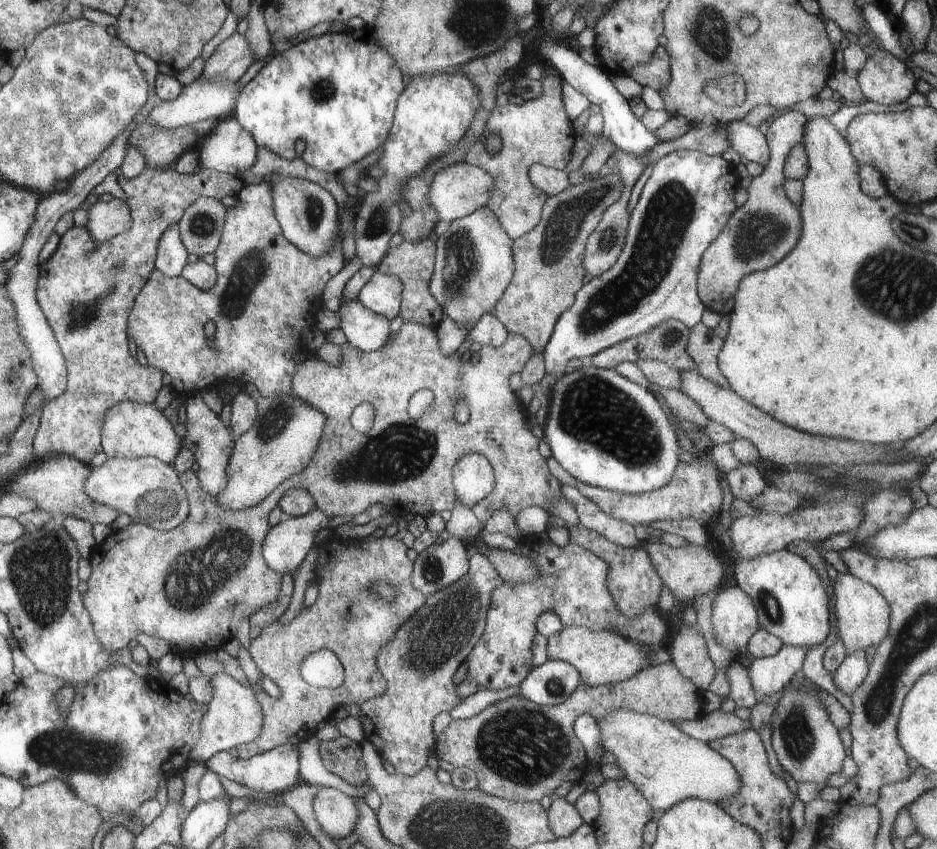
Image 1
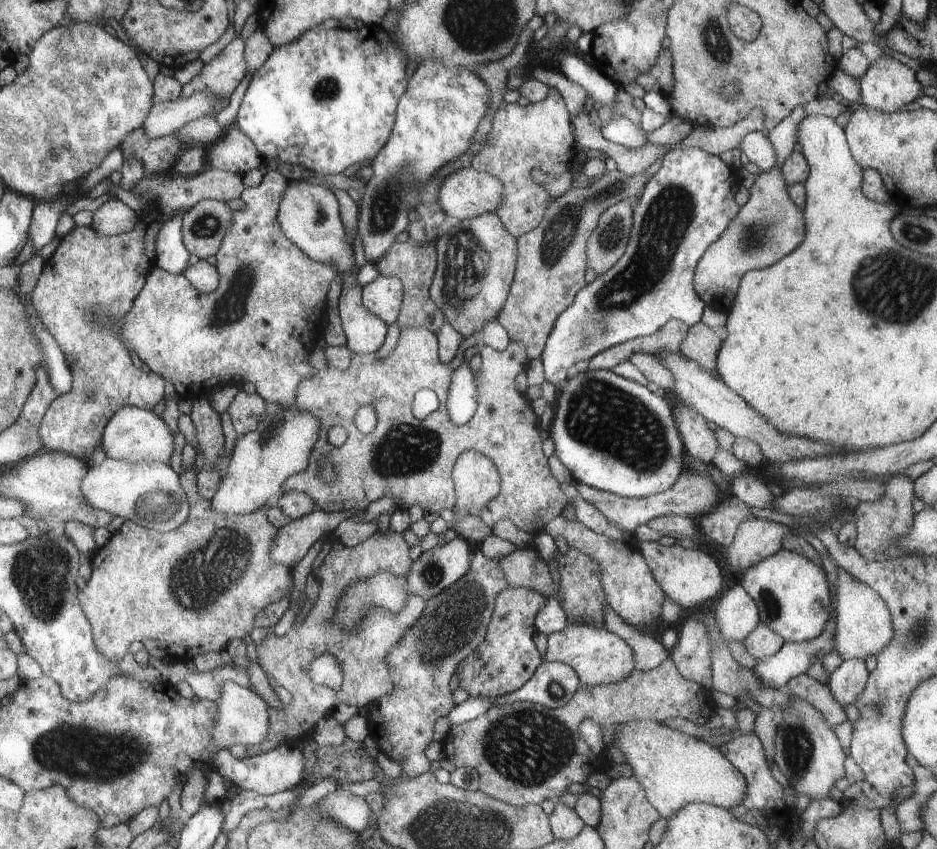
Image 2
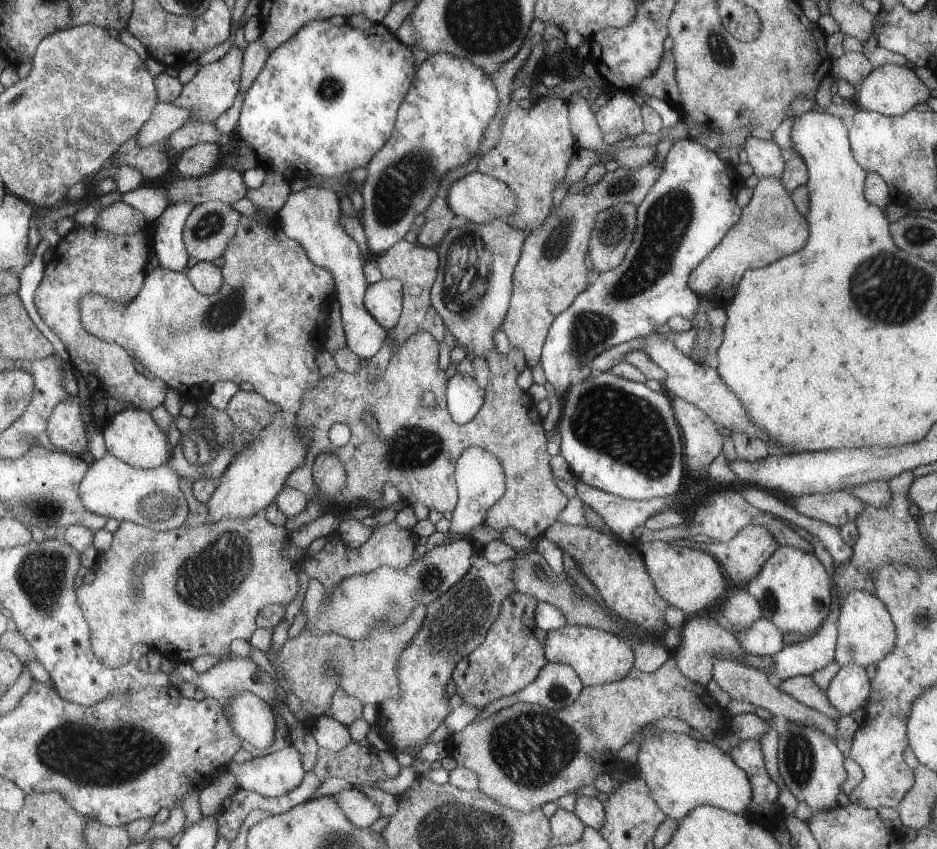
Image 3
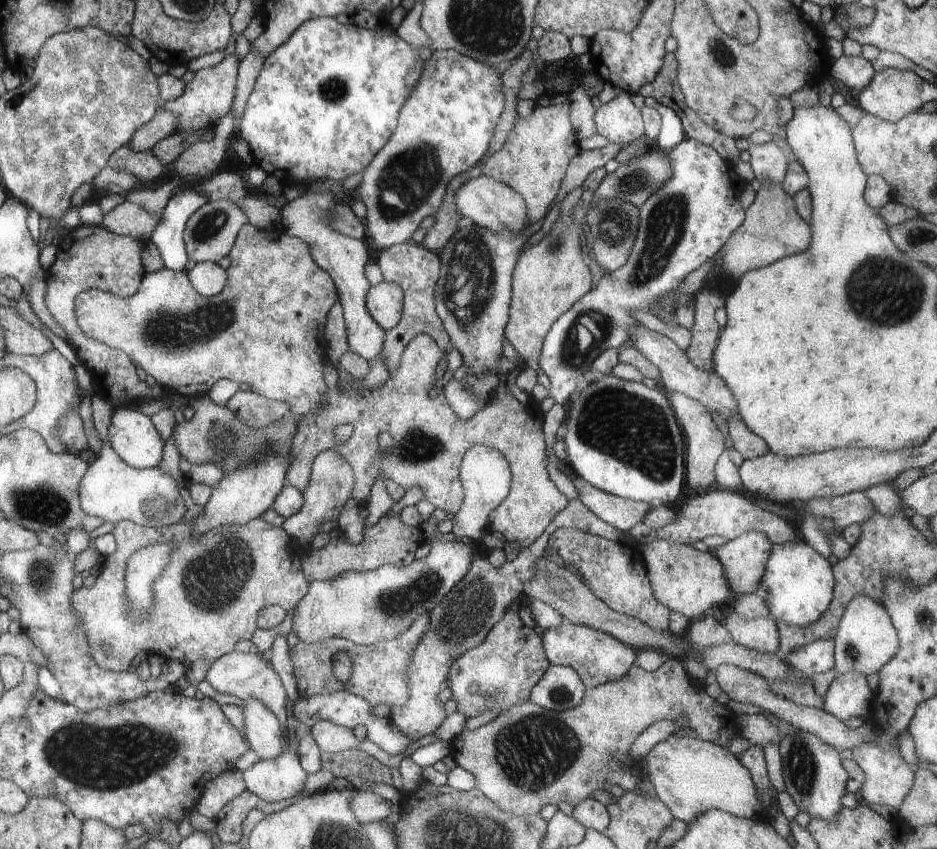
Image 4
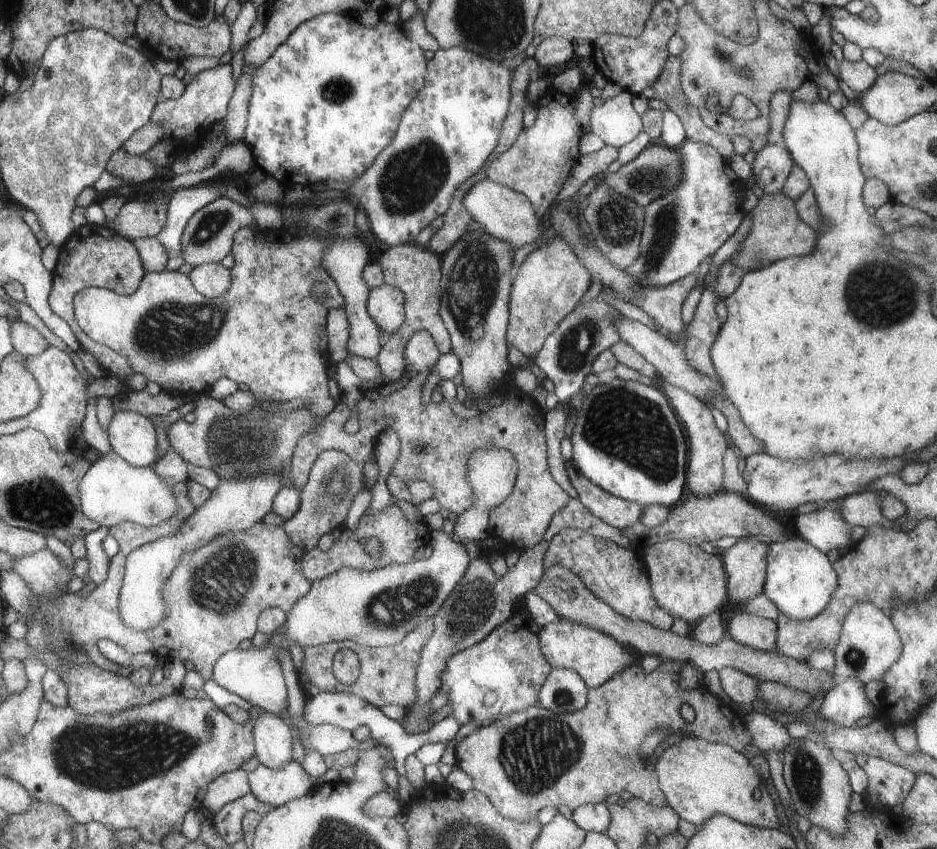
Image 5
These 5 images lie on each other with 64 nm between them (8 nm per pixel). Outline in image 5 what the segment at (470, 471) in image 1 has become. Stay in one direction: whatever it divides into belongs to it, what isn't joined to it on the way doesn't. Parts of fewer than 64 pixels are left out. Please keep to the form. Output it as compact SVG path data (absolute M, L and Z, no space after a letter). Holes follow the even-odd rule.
M483 448L473 450L469 454L469 460L467 460L467 482L471 486L473 502L463 514L457 516L455 526L453 526L453 534L459 540L473 540L477 546L481 546L481 542L485 538L489 538L489 526L487 526L489 510L499 506L513 492L515 478L517 478L517 464L509 452L505 452L505 450L483 450Z

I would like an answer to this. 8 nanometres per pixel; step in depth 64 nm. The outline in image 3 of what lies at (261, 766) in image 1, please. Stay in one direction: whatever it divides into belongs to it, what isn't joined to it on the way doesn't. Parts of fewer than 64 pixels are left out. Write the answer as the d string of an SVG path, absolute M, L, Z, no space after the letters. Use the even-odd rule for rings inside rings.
M291 746L281 748L273 754L263 756L263 758L251 758L249 762L243 762L243 764L229 760L229 762L225 762L223 772L229 772L235 776L239 790L255 792L255 794L261 794L265 798L279 798L281 794L289 794L291 790L295 790L305 780L305 774L307 774L301 766L301 754Z

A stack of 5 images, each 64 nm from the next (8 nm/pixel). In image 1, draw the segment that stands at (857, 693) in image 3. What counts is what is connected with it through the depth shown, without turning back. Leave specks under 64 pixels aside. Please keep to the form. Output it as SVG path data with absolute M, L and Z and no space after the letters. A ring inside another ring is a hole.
M853 650L851 654L845 656L843 664L837 668L837 672L833 676L833 682L841 692L851 696L853 690L865 680L867 672L869 672L869 664L867 664L865 652L863 650Z

